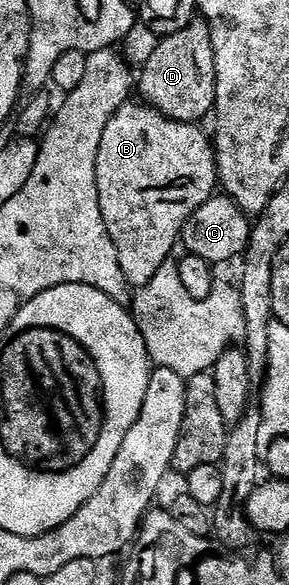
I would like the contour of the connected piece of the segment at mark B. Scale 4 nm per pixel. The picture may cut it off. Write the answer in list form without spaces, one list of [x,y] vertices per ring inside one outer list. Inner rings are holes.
[[[131,99],[122,105],[112,119],[108,119],[108,127],[104,127],[104,135],[100,139],[100,155],[96,155],[96,191],[100,199],[100,215],[104,215],[104,223],[108,227],[108,235],[116,247],[116,259],[120,259],[120,267],[124,270],[124,279],[128,279],[131,287],[141,287],[152,283],[152,275],[163,272],[167,268],[166,260],[170,252],[180,245],[182,228],[188,223],[188,219],[197,209],[204,207],[206,200],[215,196],[219,188],[218,158],[214,155],[214,147],[207,130],[201,124],[189,121],[173,121],[171,117],[164,116],[159,109],[147,105],[138,99]]]

